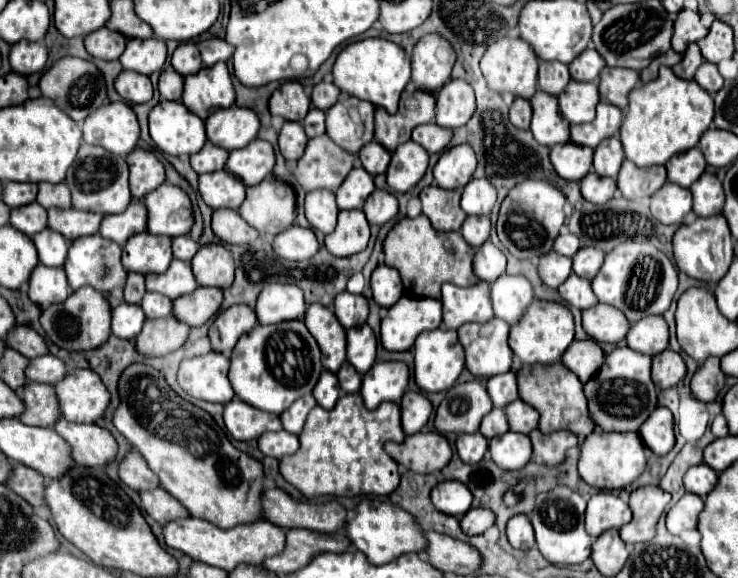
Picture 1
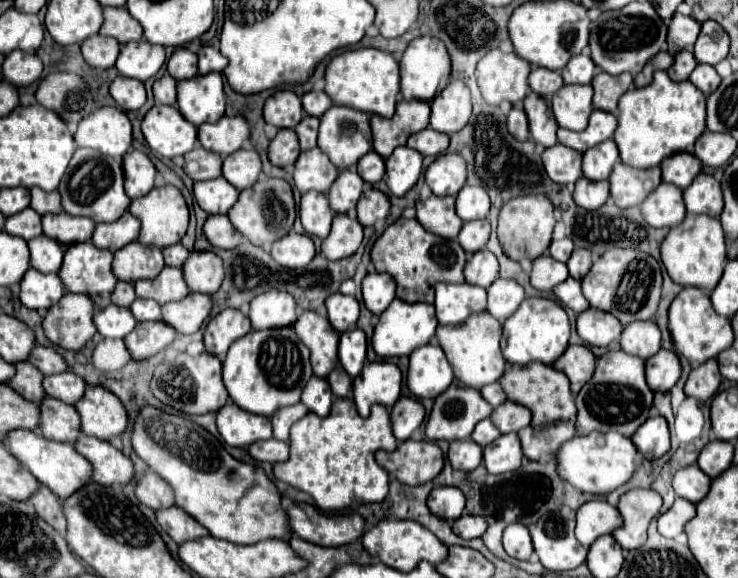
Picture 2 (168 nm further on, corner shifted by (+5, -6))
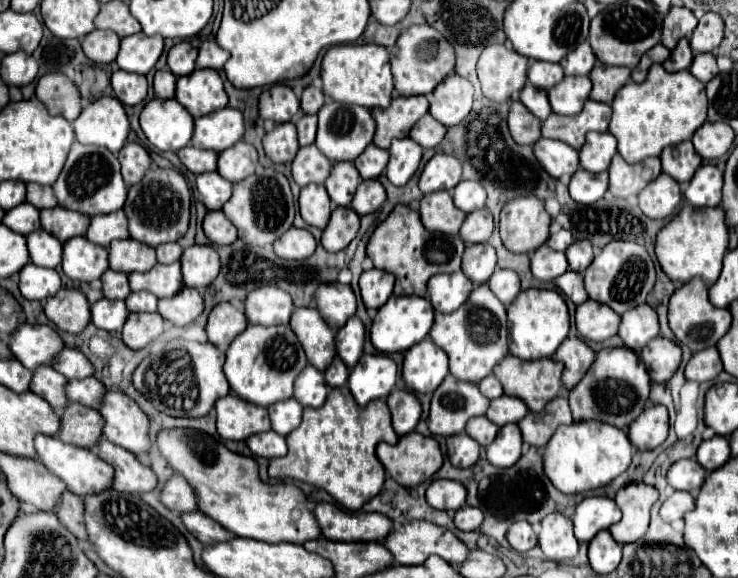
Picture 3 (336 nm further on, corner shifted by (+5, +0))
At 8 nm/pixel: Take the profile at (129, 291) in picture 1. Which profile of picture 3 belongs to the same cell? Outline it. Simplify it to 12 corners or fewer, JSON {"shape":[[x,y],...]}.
{"shape":[[103,272],[103,296],[125,300],[131,294],[127,274]]}

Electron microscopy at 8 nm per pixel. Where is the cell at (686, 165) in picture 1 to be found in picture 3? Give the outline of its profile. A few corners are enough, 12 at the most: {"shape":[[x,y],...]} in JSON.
{"shape":[[687,142],[661,152],[663,172],[679,184],[693,178],[703,160]]}

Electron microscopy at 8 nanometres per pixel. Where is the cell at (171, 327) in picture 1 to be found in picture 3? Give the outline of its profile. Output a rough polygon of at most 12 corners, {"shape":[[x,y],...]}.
{"shape":[[129,314],[123,342],[131,350],[145,348],[161,336],[161,314]]}

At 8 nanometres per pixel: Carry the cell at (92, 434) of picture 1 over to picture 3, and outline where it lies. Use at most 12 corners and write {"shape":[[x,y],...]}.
{"shape":[[101,438],[95,452],[115,468],[117,492],[157,488],[155,472]]}

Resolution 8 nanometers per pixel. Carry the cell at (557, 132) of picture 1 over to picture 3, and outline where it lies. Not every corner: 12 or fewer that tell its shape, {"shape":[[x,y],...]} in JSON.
{"shape":[[525,84],[521,102],[543,122],[551,114],[547,92]]}

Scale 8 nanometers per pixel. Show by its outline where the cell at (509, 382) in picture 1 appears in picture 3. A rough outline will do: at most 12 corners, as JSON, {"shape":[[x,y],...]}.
{"shape":[[493,374],[479,382],[483,396],[499,398],[503,394],[501,382]]}

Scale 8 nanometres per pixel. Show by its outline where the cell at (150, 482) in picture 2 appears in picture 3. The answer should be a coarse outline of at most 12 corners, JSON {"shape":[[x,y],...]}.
{"shape":[[175,474],[161,492],[173,512],[197,512],[191,484]]}

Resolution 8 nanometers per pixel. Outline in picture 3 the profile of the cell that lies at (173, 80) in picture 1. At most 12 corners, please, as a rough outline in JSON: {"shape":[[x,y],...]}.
{"shape":[[171,70],[155,72],[155,94],[173,98],[177,78]]}

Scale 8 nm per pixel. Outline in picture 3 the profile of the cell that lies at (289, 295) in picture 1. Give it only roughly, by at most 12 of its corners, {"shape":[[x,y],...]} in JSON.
{"shape":[[267,286],[245,300],[249,324],[287,324],[291,296]]}

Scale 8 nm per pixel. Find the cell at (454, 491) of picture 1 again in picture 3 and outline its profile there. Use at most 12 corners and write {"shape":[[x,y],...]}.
{"shape":[[433,480],[427,502],[459,510],[467,490],[455,480]]}

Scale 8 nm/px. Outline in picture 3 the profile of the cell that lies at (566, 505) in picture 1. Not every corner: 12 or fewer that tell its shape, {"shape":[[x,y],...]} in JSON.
{"shape":[[563,514],[541,522],[545,558],[561,562],[577,554],[573,522]]}

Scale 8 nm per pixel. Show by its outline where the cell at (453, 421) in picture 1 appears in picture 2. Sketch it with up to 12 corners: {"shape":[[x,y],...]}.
{"shape":[[451,384],[435,398],[429,440],[465,440],[493,406]]}

